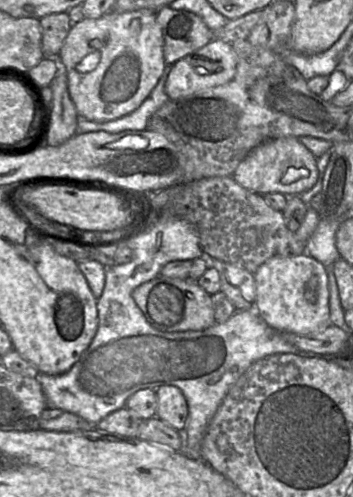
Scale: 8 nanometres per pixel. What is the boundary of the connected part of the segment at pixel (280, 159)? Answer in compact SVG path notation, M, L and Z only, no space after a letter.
M297 137L269 139L251 150L239 163L232 178L243 188L264 195L297 195L311 189L318 180L316 157Z

